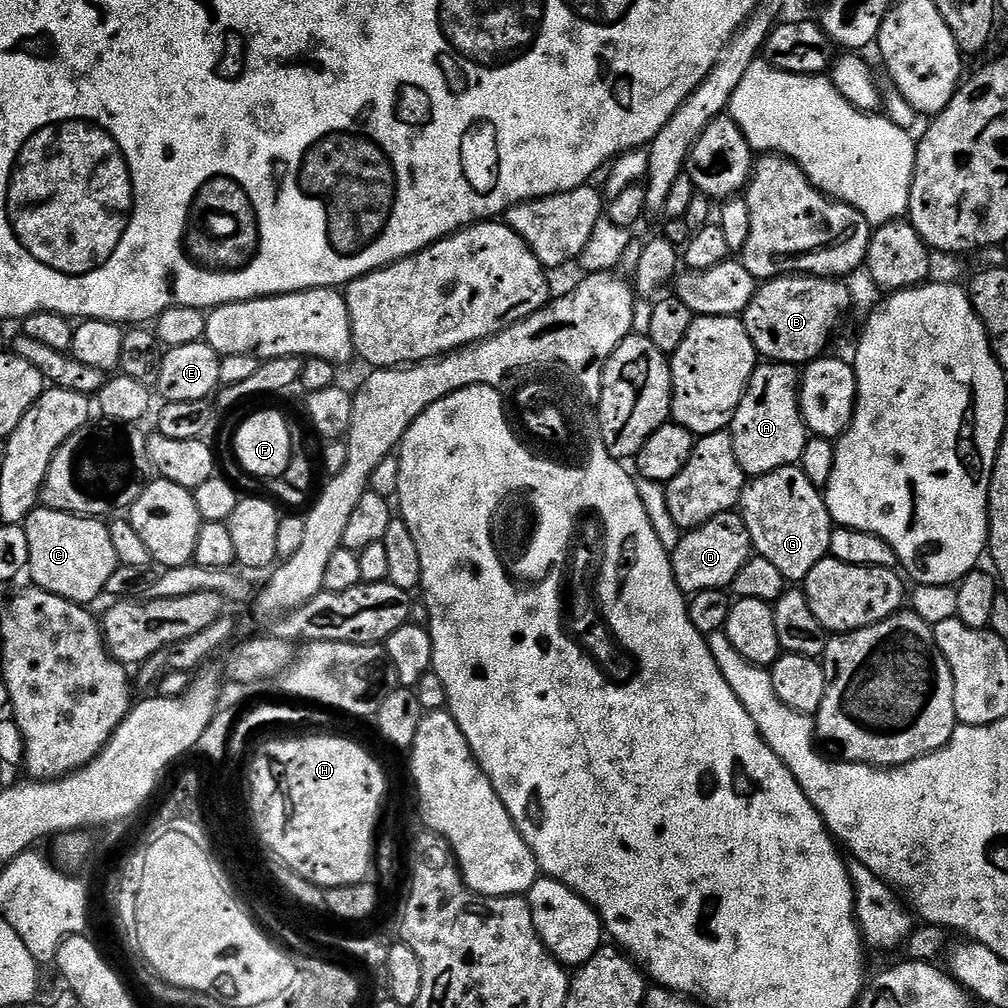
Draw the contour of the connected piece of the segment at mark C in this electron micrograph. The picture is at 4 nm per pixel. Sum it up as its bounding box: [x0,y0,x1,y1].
[25,506,121,606]

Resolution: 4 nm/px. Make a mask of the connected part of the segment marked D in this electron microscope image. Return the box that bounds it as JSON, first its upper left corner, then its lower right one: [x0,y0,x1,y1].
[671,518,753,594]

